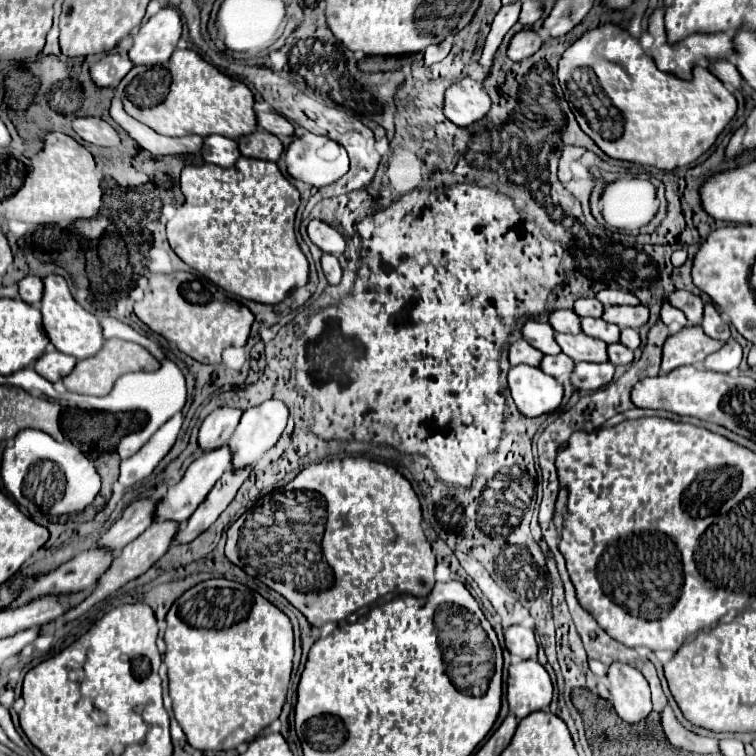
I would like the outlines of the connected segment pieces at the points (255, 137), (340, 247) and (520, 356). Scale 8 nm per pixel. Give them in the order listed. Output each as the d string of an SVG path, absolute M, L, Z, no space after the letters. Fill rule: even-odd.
M257 130L253 134L241 136L237 140L237 144L239 144L239 150L243 156L259 158L259 160L277 162L283 152L283 144L279 142L279 138L273 134L267 134L265 130Z
M311 220L307 224L307 234L313 240L313 244L317 244L323 252L341 256L345 250L345 240L343 236L329 224L325 224L323 220Z
M517 340L509 348L509 362L511 366L517 364L529 364L529 366L539 366L543 354L537 352L533 346L529 346L525 340Z

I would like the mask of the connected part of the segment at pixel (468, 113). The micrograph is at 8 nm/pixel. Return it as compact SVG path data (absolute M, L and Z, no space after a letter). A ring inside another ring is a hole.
M463 78L457 84L449 86L447 92L445 92L445 108L443 108L445 116L453 124L457 124L457 126L469 126L469 124L473 124L475 120L483 118L489 112L489 108L491 108L489 94L483 90L483 84L477 82L477 80L473 80L473 78Z

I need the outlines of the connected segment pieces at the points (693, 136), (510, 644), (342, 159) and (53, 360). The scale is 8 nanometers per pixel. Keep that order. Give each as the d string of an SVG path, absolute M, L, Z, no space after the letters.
M611 24L583 34L575 44L571 44L559 62L557 78L581 130L591 136L607 156L649 164L659 170L675 170L695 162L713 146L717 136L737 112L735 96L707 68L697 66L691 82L665 74L657 70L655 62L643 52L639 42L631 38L627 30Z
M511 626L505 630L505 646L517 660L537 658L537 640L533 630L523 626Z
M311 132L289 144L285 162L293 178L317 188L333 184L349 170L349 156L345 148L327 136Z
M49 350L35 362L35 372L53 384L59 384L73 370L75 362L77 360L73 356L67 356L57 350Z

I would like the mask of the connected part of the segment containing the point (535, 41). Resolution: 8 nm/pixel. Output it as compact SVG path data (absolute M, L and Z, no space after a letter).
M521 30L517 32L511 42L509 42L509 50L507 50L507 56L513 60L513 62L521 62L529 56L533 56L539 48L541 48L543 40L539 38L537 32L533 30Z

